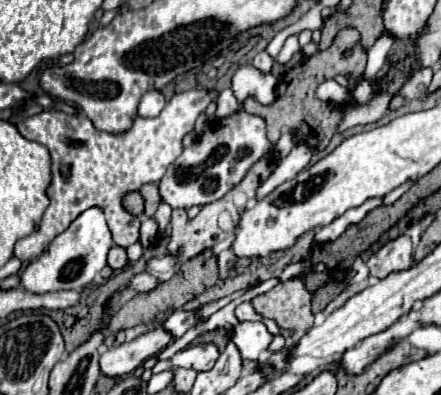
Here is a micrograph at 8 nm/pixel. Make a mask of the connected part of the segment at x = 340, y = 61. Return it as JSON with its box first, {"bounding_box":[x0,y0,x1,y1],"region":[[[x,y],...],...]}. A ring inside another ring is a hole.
{"bounding_box":[244,29,366,151],"region":[[[342,29],[336,37],[336,43],[330,49],[320,51],[320,53],[304,59],[300,65],[296,65],[294,69],[290,69],[288,73],[284,73],[280,77],[280,83],[276,89],[276,101],[272,105],[262,105],[256,99],[248,97],[244,101],[244,111],[252,113],[252,115],[260,115],[268,125],[284,123],[290,129],[296,129],[298,137],[304,141],[316,139],[310,145],[316,145],[316,149],[320,151],[330,143],[330,139],[332,139],[332,135],[342,119],[342,107],[336,103],[320,101],[316,97],[316,87],[328,79],[334,79],[336,75],[362,75],[364,67],[366,67],[366,55],[364,55],[364,49],[360,45],[360,33],[354,29]],[[344,49],[352,49],[352,57],[344,59],[342,57]]]}

